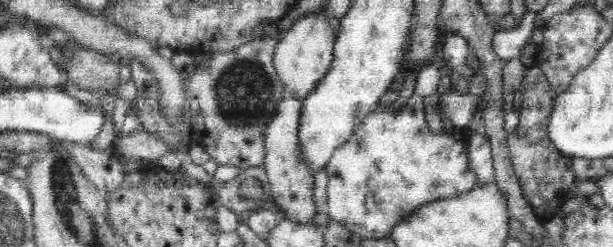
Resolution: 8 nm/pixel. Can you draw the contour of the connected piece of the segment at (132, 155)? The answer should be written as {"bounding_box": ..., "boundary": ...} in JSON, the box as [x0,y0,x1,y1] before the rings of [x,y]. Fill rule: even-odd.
{"bounding_box":[112,128,172,162],"boundary":[[[139,128],[134,133],[123,135],[115,139],[112,149],[121,154],[122,161],[138,159],[144,162],[157,162],[161,157],[172,153],[172,147],[165,141],[160,141],[153,134],[143,131]]]}

